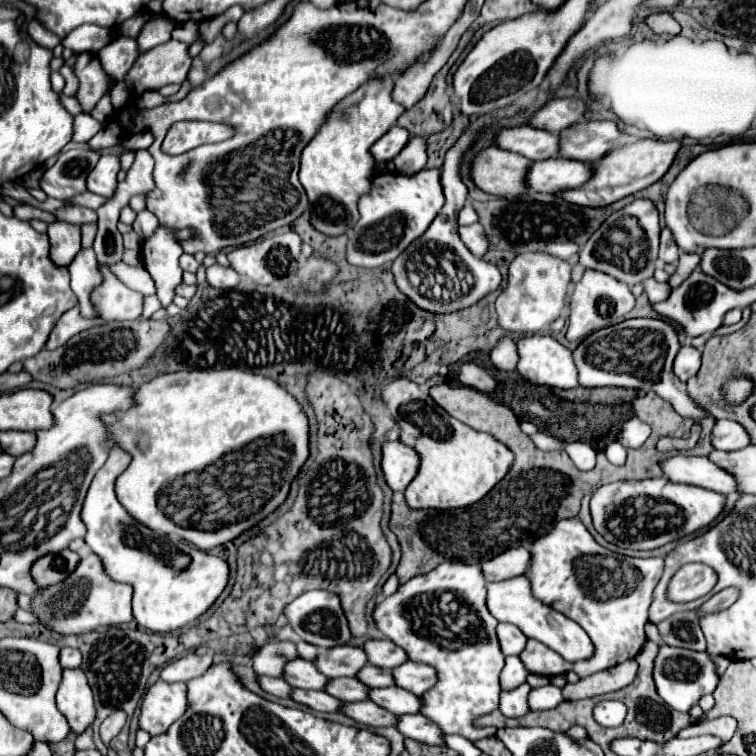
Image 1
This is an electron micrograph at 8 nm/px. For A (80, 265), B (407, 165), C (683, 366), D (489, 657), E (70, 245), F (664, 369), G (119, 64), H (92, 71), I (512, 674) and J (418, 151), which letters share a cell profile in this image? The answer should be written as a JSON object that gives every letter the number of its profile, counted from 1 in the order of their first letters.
{"A":1,"B":2,"C":3,"D":4,"E":5,"F":6,"G":7,"H":8,"I":9,"J":2}

